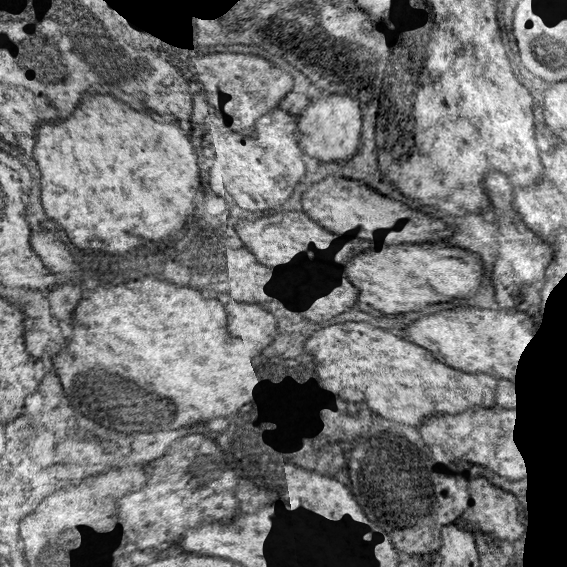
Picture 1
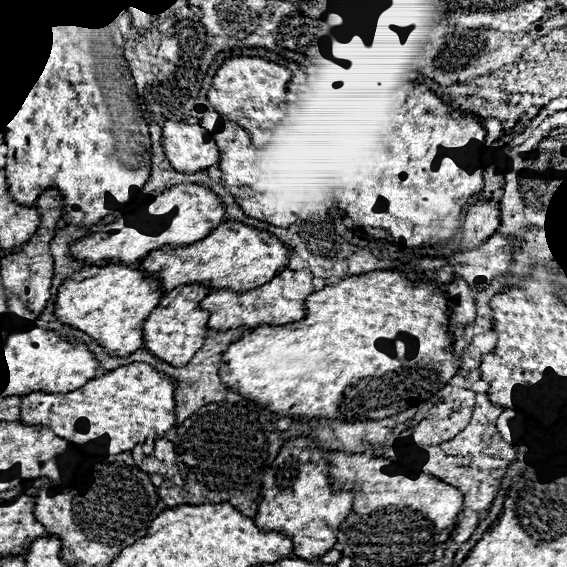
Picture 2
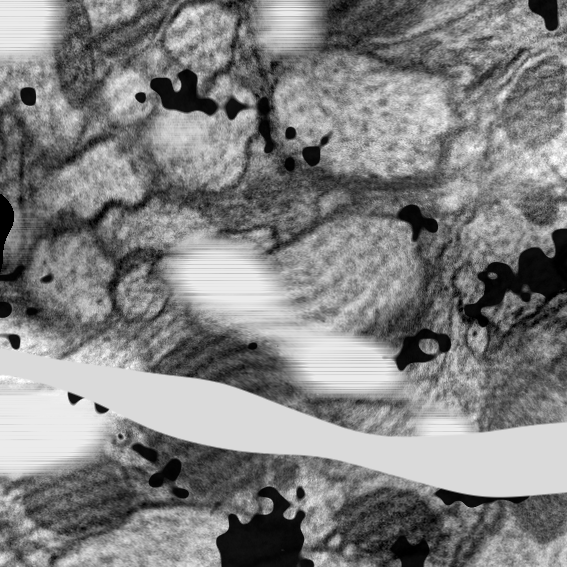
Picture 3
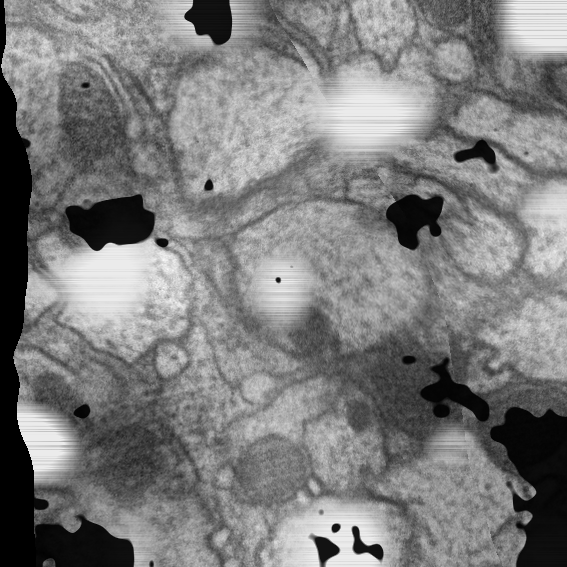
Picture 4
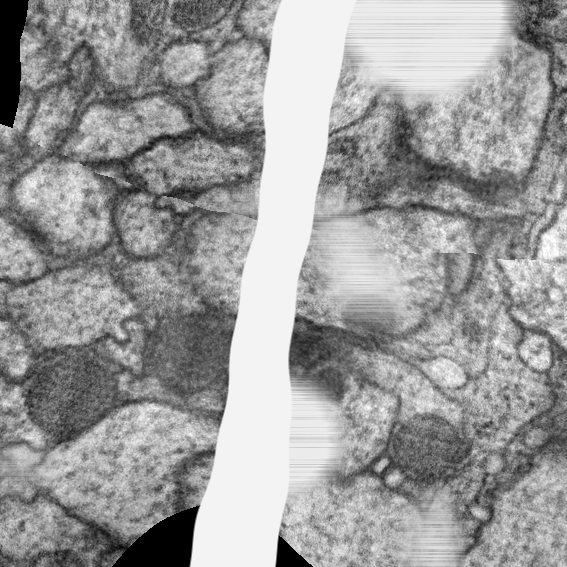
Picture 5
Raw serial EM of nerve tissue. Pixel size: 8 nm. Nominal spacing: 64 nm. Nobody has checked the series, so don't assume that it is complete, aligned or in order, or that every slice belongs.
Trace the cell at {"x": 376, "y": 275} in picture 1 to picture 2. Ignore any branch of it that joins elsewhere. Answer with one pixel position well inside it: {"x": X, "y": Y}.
{"x": 108, "y": 302}

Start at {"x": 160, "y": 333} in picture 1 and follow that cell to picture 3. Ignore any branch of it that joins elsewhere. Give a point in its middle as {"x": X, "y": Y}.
{"x": 364, "y": 288}

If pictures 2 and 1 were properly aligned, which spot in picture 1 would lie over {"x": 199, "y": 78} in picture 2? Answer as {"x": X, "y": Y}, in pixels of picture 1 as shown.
{"x": 296, "y": 61}

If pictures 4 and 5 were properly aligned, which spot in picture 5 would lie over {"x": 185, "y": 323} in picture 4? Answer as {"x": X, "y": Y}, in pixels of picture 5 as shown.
{"x": 515, "y": 312}

